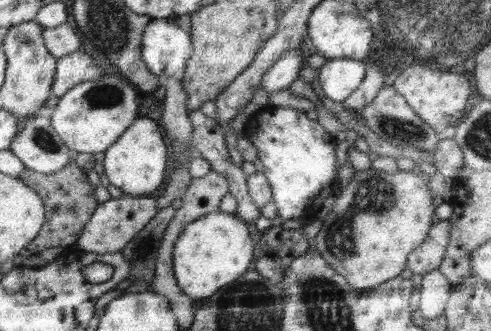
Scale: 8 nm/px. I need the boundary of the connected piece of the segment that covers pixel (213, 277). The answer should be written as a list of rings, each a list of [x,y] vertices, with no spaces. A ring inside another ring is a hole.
[[[216,211],[184,227],[173,251],[173,273],[178,286],[189,298],[197,301],[205,299],[247,273],[254,253],[254,244],[247,226],[234,214]]]

